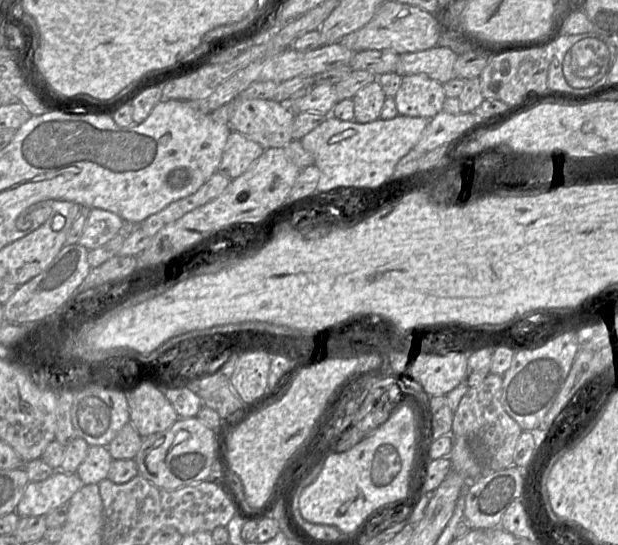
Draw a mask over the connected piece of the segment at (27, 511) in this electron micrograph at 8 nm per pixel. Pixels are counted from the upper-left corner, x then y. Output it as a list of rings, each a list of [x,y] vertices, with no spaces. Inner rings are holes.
[[[55,470],[47,479],[27,484],[16,512],[19,517],[46,516],[54,509],[68,504],[83,485],[76,473]]]

